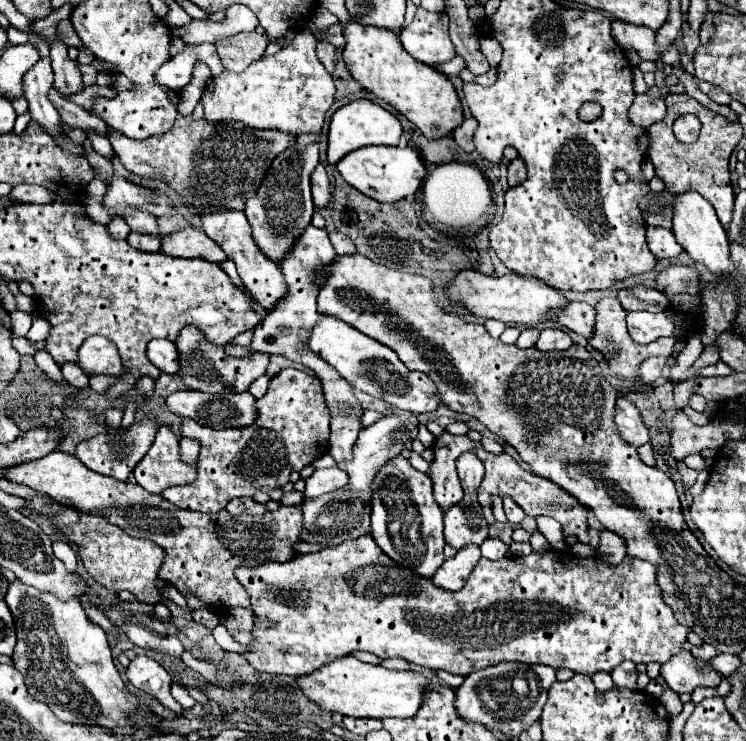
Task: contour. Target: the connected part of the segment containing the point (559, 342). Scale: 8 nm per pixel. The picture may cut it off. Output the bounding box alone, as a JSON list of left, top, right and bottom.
[535,329,573,351]

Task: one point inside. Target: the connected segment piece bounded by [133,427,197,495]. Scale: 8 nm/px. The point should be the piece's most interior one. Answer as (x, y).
(162, 467)

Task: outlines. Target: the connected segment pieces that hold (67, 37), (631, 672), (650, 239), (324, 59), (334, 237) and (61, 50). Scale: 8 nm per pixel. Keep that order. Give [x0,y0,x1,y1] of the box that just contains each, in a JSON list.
[[57,21,82,48],[611,661,637,691],[647,227,683,259],[317,41,335,75],[329,231,355,255],[51,39,83,97]]

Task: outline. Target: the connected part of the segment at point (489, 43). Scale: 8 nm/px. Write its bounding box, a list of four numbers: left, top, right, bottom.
[481,37,501,69]

